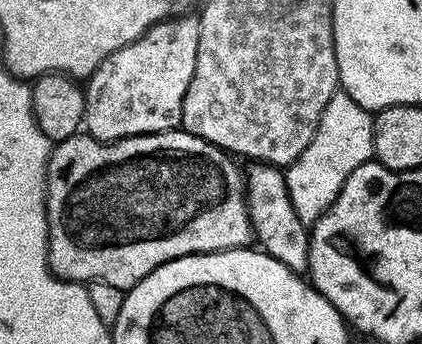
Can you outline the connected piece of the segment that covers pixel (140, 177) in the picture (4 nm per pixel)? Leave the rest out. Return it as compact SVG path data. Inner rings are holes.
M181 128L145 134L135 138L125 138L119 142L98 142L85 132L73 134L68 140L57 143L51 149L50 159L46 165L46 219L50 225L50 270L68 282L91 284L103 282L120 291L131 290L144 276L148 276L160 264L183 258L189 254L214 254L218 250L236 250L251 245L254 228L250 224L250 207L246 205L246 183L243 171L238 171L239 163L226 151L197 138Z

